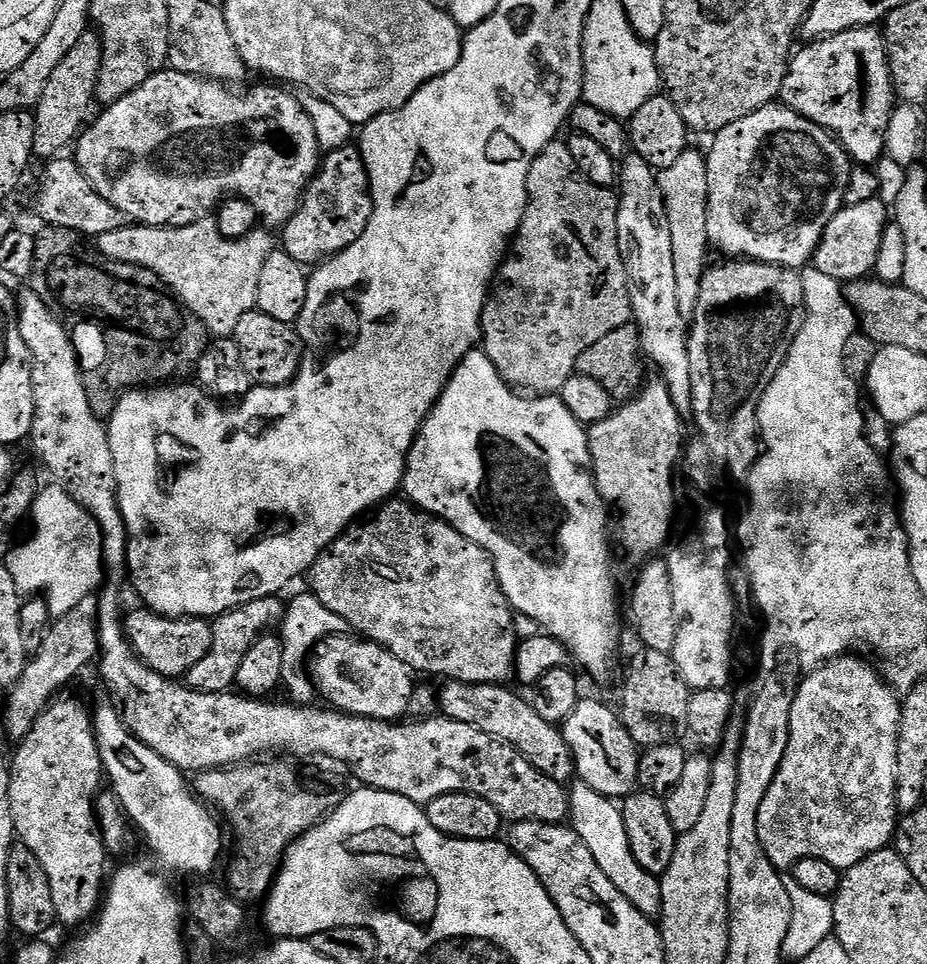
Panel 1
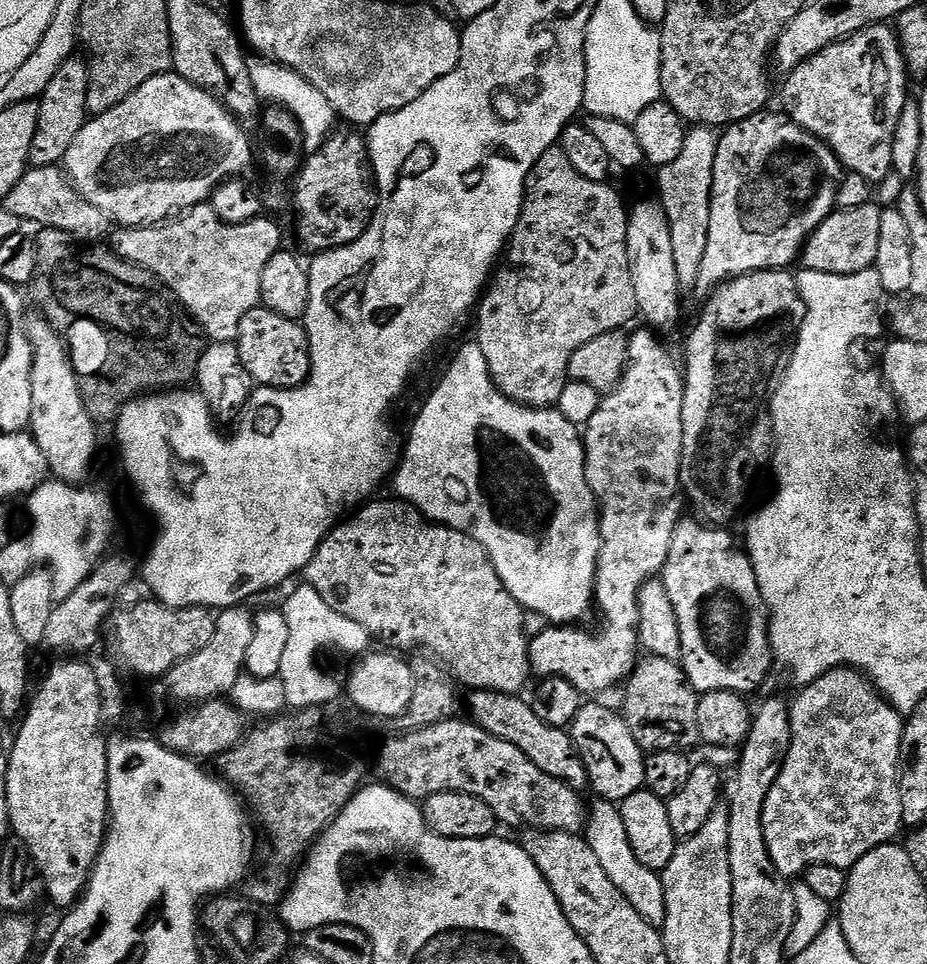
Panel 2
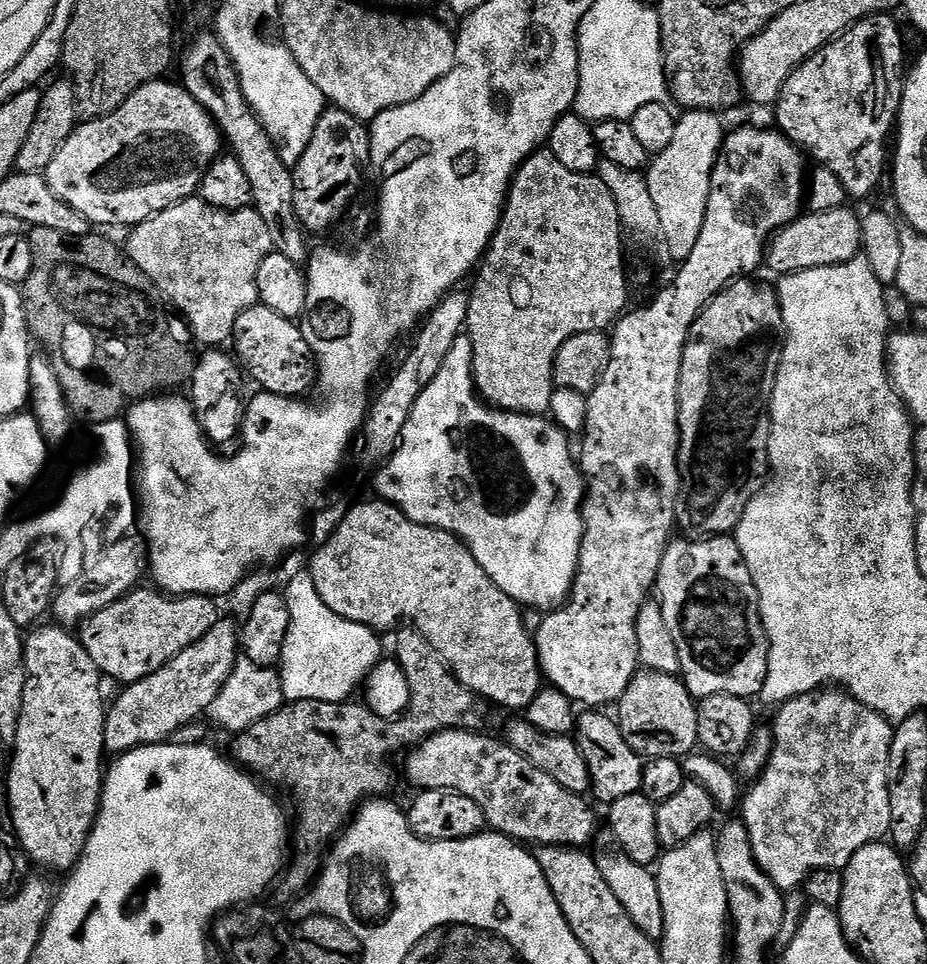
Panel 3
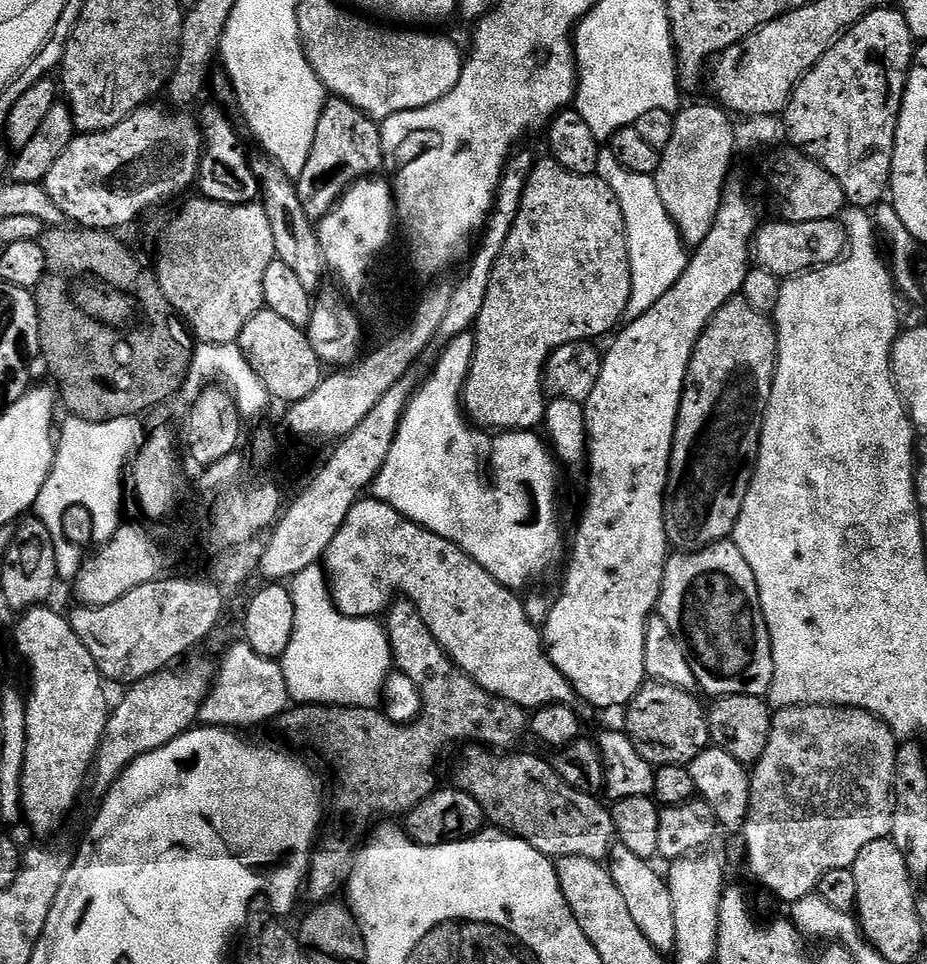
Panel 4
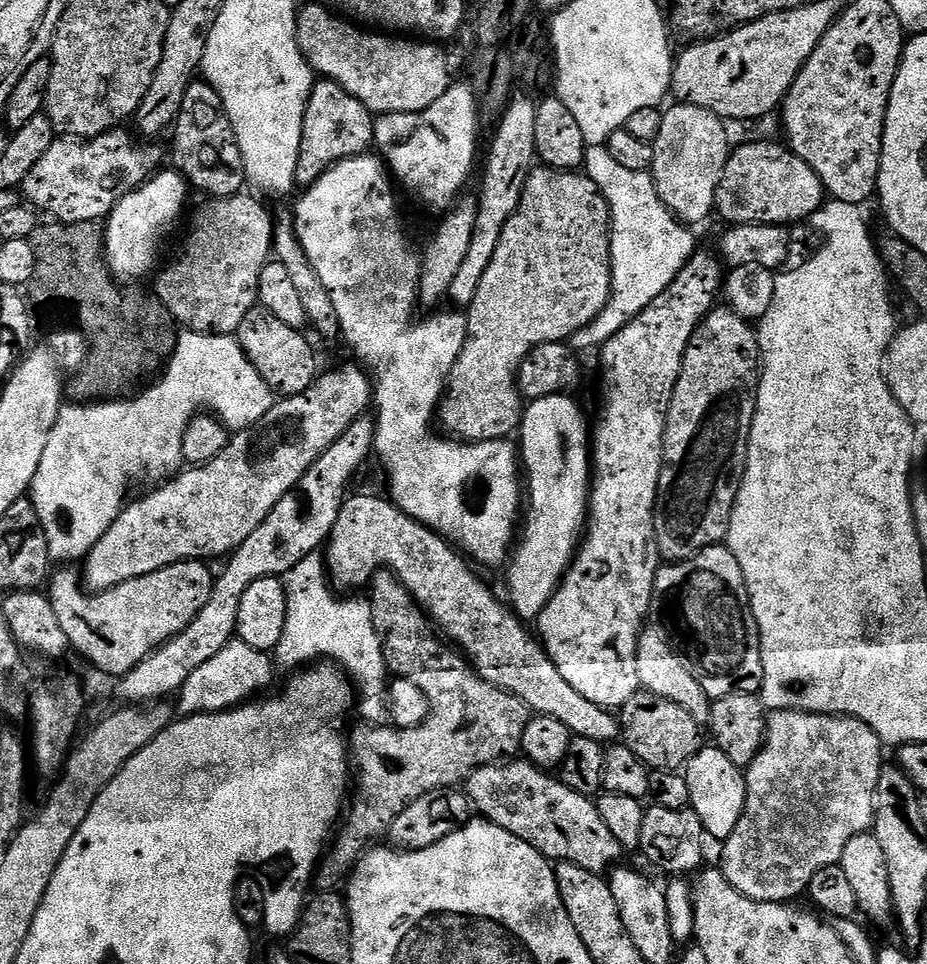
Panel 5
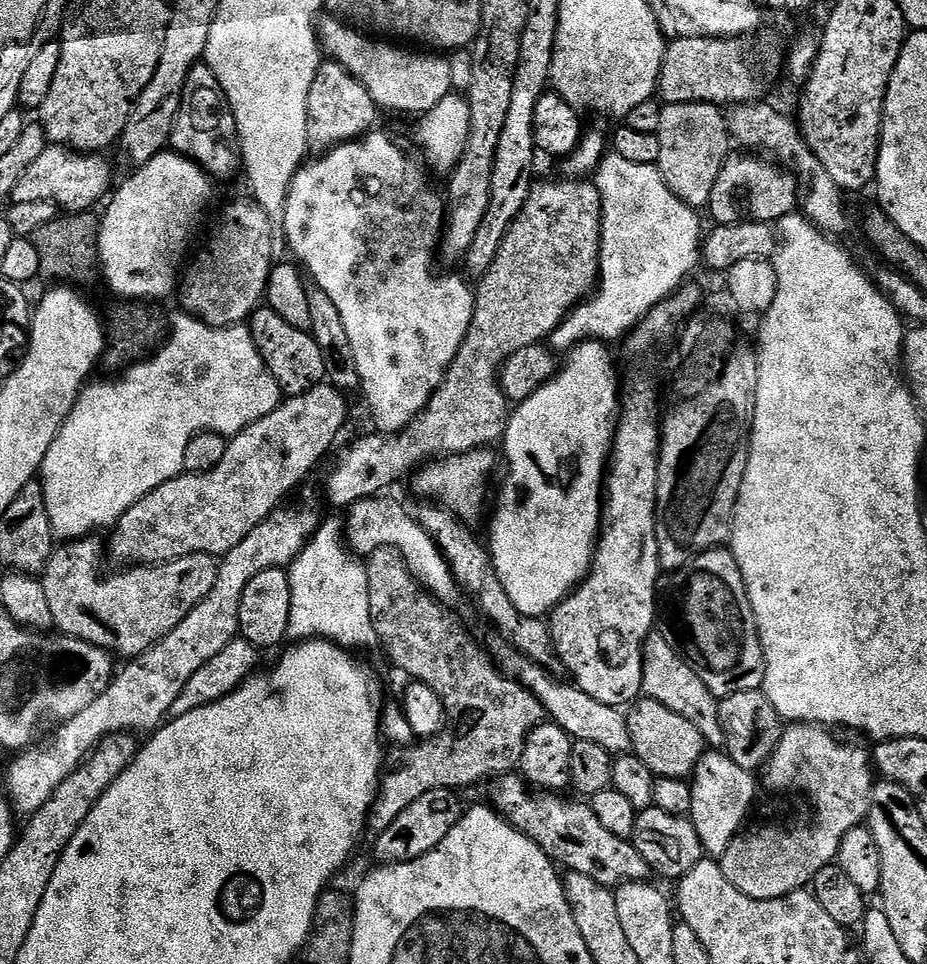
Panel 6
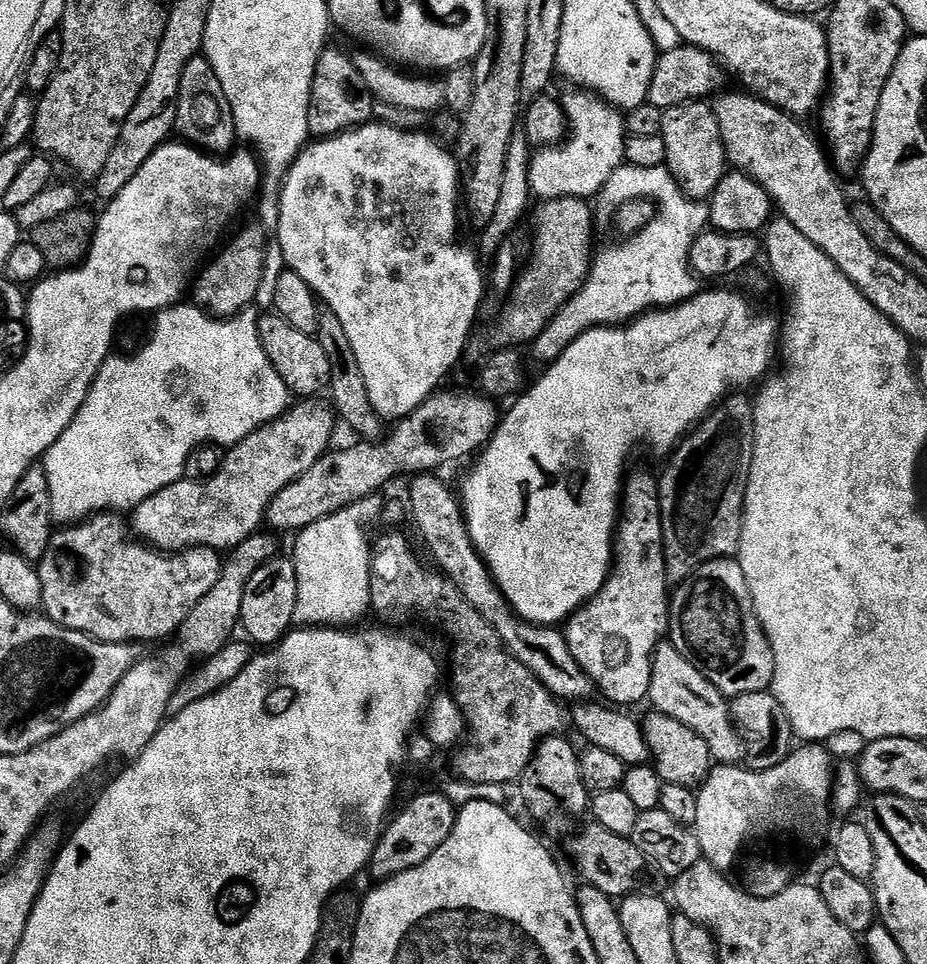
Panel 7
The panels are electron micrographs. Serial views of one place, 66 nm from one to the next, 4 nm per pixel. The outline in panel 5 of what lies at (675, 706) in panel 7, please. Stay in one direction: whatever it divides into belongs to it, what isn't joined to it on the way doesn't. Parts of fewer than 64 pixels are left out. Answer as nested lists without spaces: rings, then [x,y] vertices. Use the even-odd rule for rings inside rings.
[[[645,623],[638,637],[636,657],[641,689],[678,703],[688,710],[701,726],[707,725],[712,715],[713,701],[706,694],[706,690],[702,690],[698,678],[692,673],[685,657],[678,651],[669,629],[663,623],[652,623]]]

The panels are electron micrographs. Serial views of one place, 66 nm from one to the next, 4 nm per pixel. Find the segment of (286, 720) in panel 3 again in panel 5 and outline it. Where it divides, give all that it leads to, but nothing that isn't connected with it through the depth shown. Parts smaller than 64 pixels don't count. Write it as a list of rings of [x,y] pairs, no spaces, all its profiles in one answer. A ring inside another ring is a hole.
[[[387,570],[377,572],[372,577],[370,591],[374,630],[378,630],[380,641],[384,643],[384,654],[395,667],[397,664],[398,667],[404,668],[403,679],[414,682],[414,686],[418,686],[418,690],[426,694],[428,717],[417,728],[360,722],[353,730],[352,736],[350,732],[350,754],[354,759],[354,791],[350,796],[348,821],[346,816],[335,833],[334,843],[327,849],[318,865],[314,884],[321,892],[340,892],[347,885],[360,857],[373,846],[379,845],[383,836],[385,839],[391,833],[394,818],[398,818],[398,814],[402,814],[402,810],[406,810],[410,802],[418,802],[418,798],[434,790],[463,785],[473,768],[513,759],[520,752],[522,734],[530,719],[530,709],[524,705],[522,698],[512,696],[506,690],[486,682],[451,643],[442,639],[441,633],[434,627],[424,609],[416,603],[408,593],[407,586],[394,573]]]

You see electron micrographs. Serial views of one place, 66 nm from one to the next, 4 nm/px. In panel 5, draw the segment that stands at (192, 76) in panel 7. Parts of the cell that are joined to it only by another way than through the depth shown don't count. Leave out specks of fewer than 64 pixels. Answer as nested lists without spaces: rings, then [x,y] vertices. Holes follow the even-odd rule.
[[[193,82],[186,92],[182,102],[182,110],[174,125],[176,132],[176,164],[175,167],[186,177],[189,185],[200,192],[209,192],[212,198],[222,196],[239,196],[245,191],[246,177],[244,174],[244,159],[242,150],[236,141],[230,118],[226,114],[226,106],[222,106],[222,98],[206,82]]]

